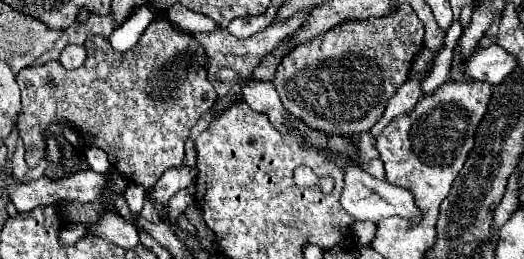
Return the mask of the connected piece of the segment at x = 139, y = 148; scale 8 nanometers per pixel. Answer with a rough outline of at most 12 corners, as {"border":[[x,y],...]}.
{"border":[[153,20],[133,50],[17,74],[27,166],[61,118],[151,188],[215,104],[195,38]]}

